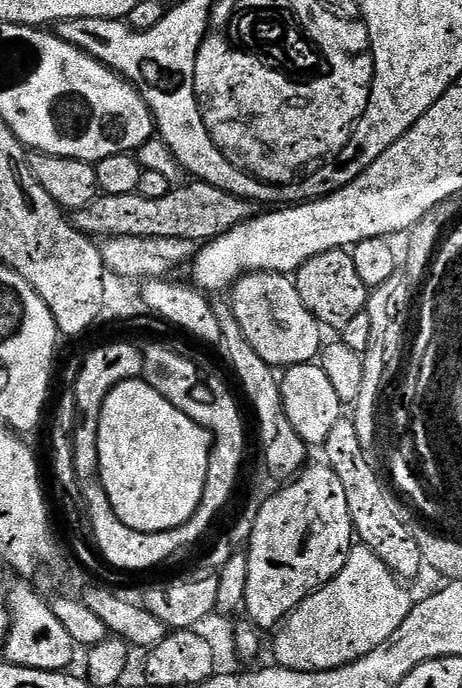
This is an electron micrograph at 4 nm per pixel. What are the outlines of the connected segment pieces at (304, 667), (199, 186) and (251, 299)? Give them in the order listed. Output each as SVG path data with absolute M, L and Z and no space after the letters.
M353 547L340 573L305 598L300 607L283 621L284 632L277 631L276 641L272 644L275 663L290 670L321 672L353 664L358 658L370 654L382 646L382 642L386 642L386 638L390 638L410 614L414 596L403 586L396 573L389 570L374 550Z
M192 182L189 188L173 187L157 200L131 196L97 195L86 208L75 213L74 227L86 236L109 238L120 236L145 236L146 238L184 238L199 242L214 240L234 226L249 219L249 201L230 196L211 184Z
M250 272L237 280L231 289L230 315L242 326L242 334L258 350L258 358L271 368L283 370L299 364L311 364L319 357L322 347L319 320L306 310L291 275L278 272Z

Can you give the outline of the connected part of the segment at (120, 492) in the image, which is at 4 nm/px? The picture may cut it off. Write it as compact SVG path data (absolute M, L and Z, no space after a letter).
M143 378L138 380L124 380L118 386L114 386L114 390L110 390L110 394L102 406L102 414L98 422L100 484L106 490L110 506L116 511L118 518L126 526L130 526L139 532L169 532L172 528L180 528L183 524L187 524L189 520L193 519L196 515L196 511L200 509L200 503L204 497L206 470L208 469L211 453L212 436L210 433L202 426L198 426L198 422L194 422L186 414L182 414L182 410L178 410L178 406L166 402L166 398L162 398L162 394L158 394L158 390L154 390L154 386L147 384Z

